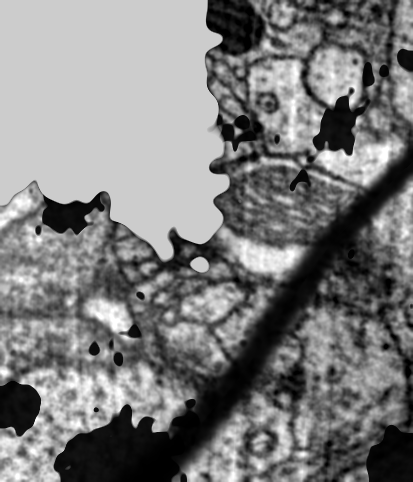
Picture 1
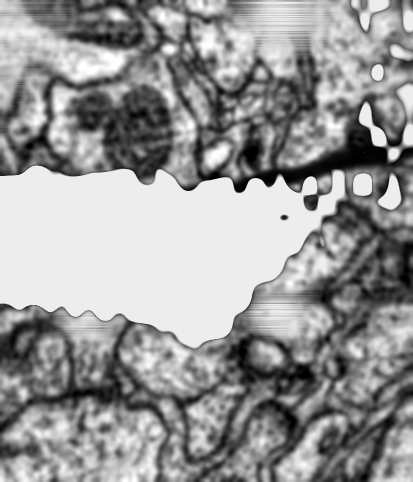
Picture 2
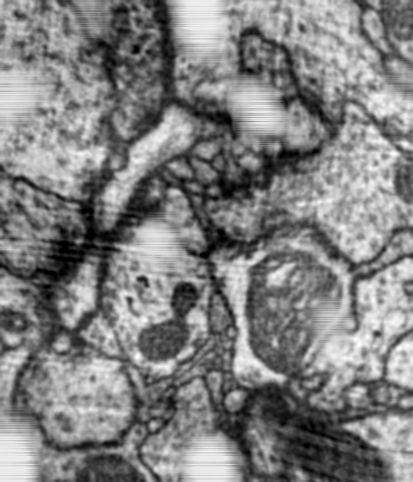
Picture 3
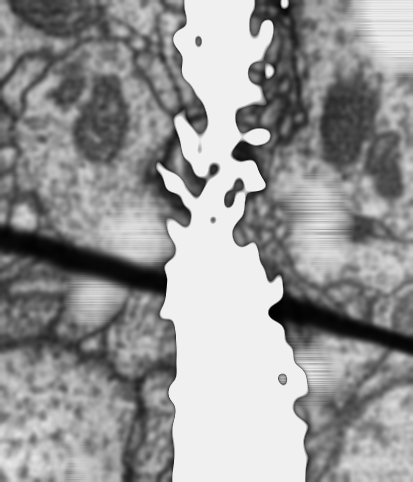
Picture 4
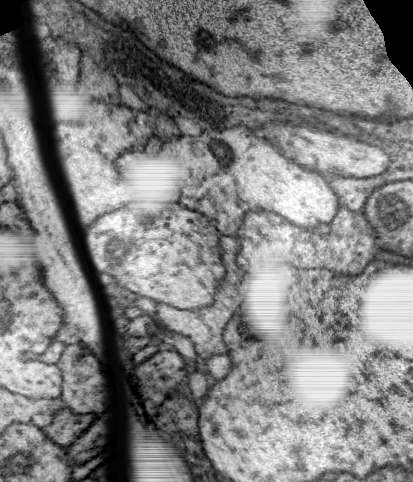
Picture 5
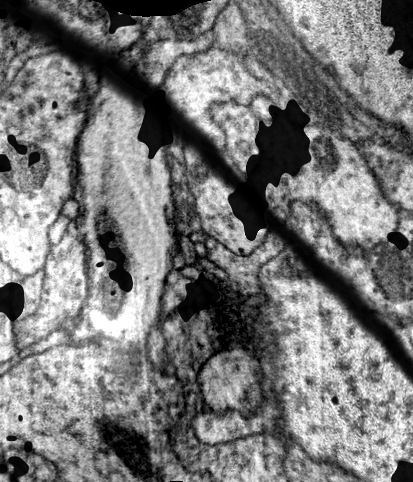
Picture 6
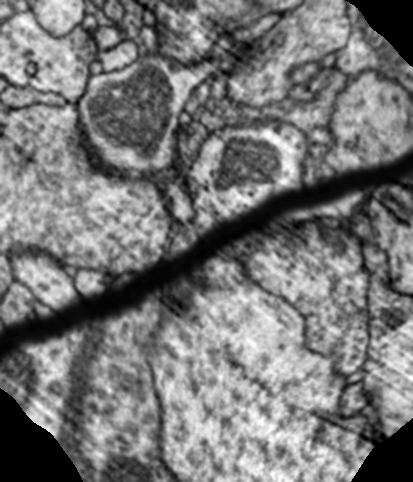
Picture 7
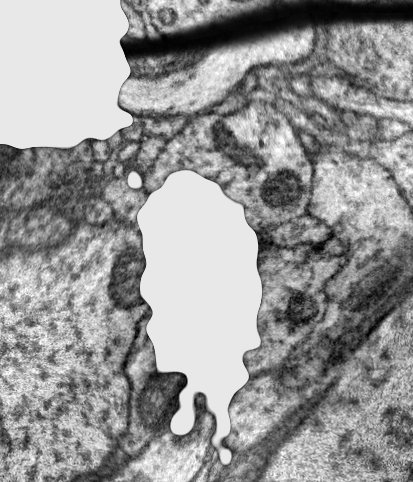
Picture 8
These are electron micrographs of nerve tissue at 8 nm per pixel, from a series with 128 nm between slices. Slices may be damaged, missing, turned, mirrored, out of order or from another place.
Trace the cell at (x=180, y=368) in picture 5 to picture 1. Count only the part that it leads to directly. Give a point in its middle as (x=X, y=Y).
(x=134, y=249)

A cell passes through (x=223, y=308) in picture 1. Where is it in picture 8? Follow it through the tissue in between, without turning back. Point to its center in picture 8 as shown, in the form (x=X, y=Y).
(x=151, y=146)

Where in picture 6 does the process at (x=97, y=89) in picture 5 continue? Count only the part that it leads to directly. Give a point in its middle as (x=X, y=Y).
(x=230, y=30)

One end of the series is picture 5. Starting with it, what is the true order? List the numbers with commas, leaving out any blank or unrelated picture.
5, 6, 8, 1, 3, 7, 4, 2

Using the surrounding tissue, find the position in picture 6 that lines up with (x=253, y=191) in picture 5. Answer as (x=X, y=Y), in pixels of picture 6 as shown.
(x=322, y=207)

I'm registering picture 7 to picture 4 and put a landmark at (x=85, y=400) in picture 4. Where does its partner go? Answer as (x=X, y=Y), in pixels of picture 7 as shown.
(x=253, y=356)

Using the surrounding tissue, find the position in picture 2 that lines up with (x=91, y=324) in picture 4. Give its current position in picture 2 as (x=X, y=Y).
(x=111, y=341)

